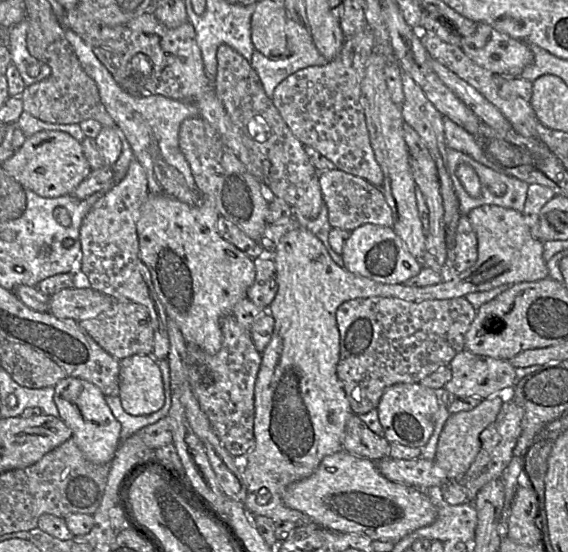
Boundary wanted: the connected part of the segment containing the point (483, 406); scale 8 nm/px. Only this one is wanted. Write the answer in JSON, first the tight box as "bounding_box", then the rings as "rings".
{"bounding_box":[435,395,506,483],"rings":[[[492,395],[483,399],[472,410],[452,413],[447,419],[437,443],[435,462],[445,471],[450,480],[462,481],[463,483],[464,475],[481,448],[480,434],[496,419],[506,395]]]}

